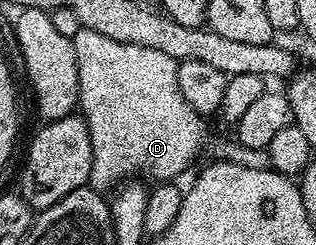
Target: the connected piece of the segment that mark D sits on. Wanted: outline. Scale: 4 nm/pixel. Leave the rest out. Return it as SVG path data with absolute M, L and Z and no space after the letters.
M81 28L73 41L79 69L78 109L87 121L93 148L90 185L95 188L114 187L124 180L139 176L135 174L148 174L155 178L151 180L156 183L178 179L182 170L187 170L194 164L195 157L202 152L203 145L207 142L204 115L189 108L189 104L185 104L185 96L181 96L181 88L177 88L179 63L165 56L165 52L157 52L157 48L130 46L92 30Z

